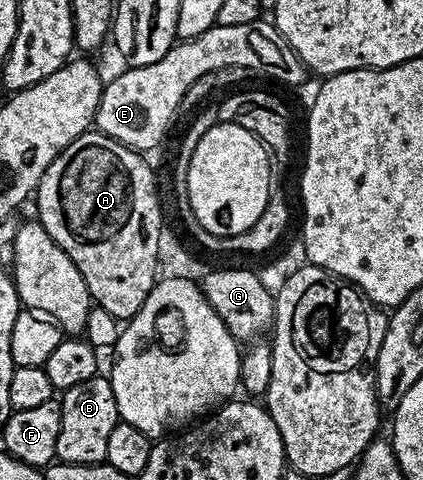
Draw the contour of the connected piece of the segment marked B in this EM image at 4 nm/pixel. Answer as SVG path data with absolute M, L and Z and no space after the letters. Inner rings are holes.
M93 375L91 381L82 381L60 396L57 459L62 463L103 463L107 460L107 441L111 437L111 429L115 429L119 422L119 416L113 384L103 375Z

